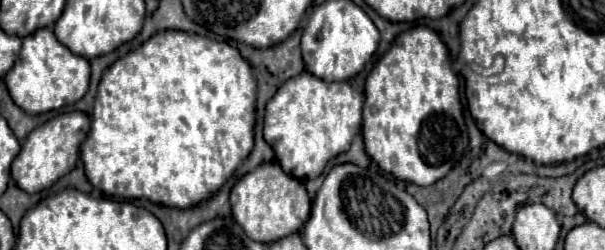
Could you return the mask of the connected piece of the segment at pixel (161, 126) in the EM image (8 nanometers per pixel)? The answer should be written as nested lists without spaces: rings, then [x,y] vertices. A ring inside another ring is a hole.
[[[163,30],[109,66],[99,82],[91,130],[79,154],[87,180],[103,194],[149,200],[169,208],[193,208],[225,184],[253,148],[257,84],[247,60],[227,42]]]

